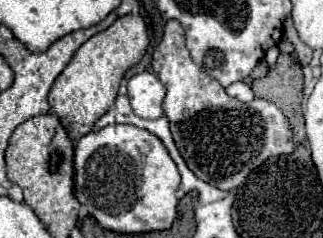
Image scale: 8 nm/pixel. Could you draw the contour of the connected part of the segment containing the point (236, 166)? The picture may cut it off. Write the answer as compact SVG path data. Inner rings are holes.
M178 20L166 22L162 42L154 50L152 70L166 84L164 112L170 120L174 142L188 168L200 180L220 190L234 190L270 156L294 152L292 128L282 110L260 98L248 104L230 98L210 74L204 74L194 64L186 48L184 28Z

